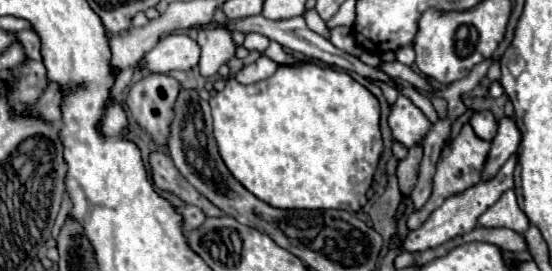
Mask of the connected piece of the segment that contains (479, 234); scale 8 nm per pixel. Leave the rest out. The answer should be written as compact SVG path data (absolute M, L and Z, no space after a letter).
M477 226L471 232L459 236L457 244L465 244L465 242L473 242L473 240L489 242L489 244L499 246L501 250L509 250L509 252L515 252L515 254L527 250L527 244L525 244L523 236L517 234L515 230L509 230L509 228L483 228L483 226Z

